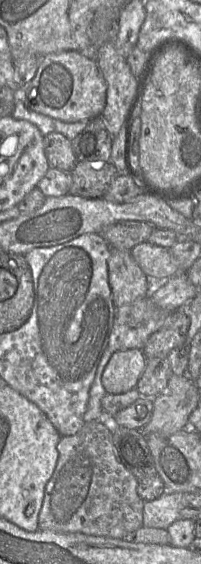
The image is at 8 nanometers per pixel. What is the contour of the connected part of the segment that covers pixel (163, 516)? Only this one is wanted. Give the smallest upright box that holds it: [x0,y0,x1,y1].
[143,491,183,530]

